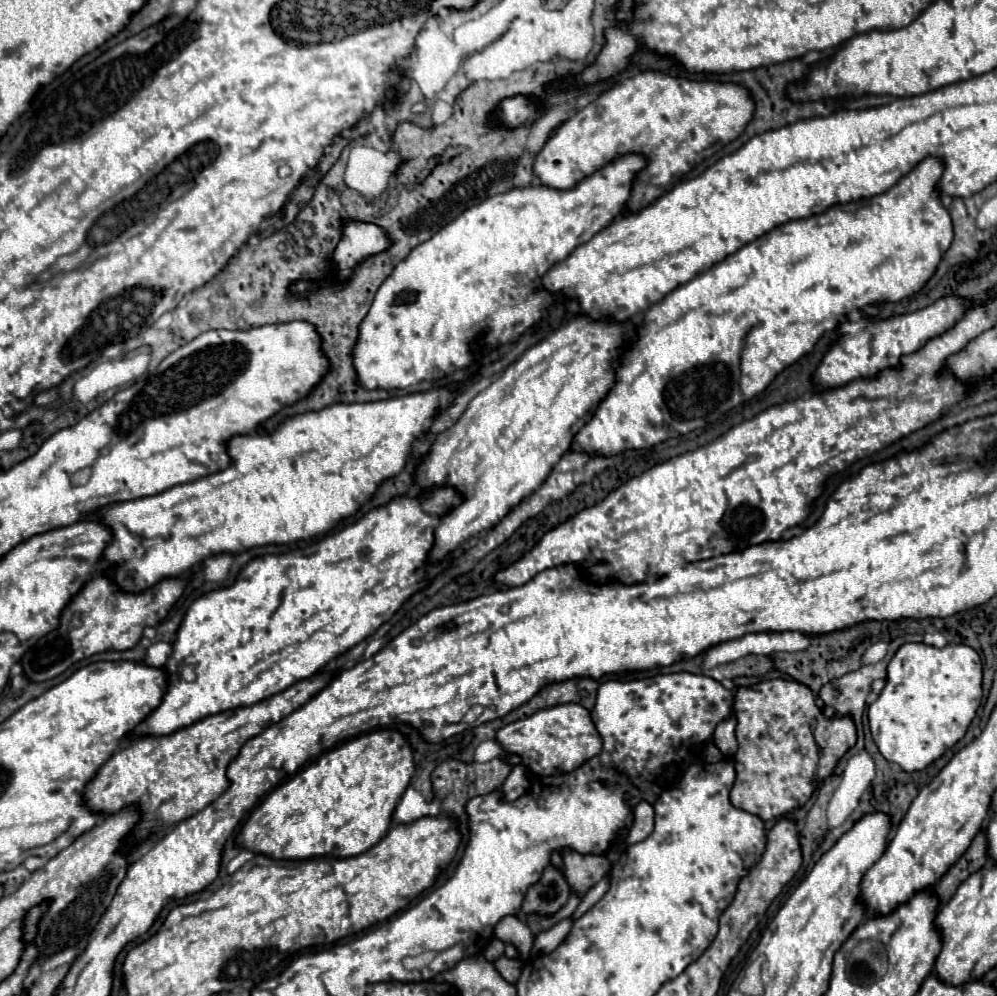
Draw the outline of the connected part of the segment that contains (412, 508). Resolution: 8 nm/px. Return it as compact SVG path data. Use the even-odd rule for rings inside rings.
M439 487L419 497L395 497L385 507L365 513L359 521L315 545L287 555L251 559L231 585L197 597L189 605L177 629L173 651L163 665L167 673L167 691L159 707L153 709L129 733L129 737L169 735L209 715L273 697L297 681L313 677L331 659L371 637L415 591L423 587L429 567L427 553L433 547L433 529L439 525L441 517L461 501L461 493L453 487ZM185 665L193 665L195 681L183 679Z

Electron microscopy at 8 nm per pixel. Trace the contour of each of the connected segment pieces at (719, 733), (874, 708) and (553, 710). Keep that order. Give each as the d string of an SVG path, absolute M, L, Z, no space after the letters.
M731 715L729 719L721 721L717 727L715 727L715 733L713 733L713 741L715 745L721 749L721 753L725 757L731 757L735 751L737 751L737 739L735 739L735 717Z
M907 643L887 665L887 685L879 693L877 701L869 705L869 727L875 745L887 761L897 763L903 771L921 771L937 761L947 749L951 749L967 733L969 723L981 705L981 659L967 645L947 645L943 649L929 647L925 643Z
M577 703L549 707L527 719L509 723L497 731L497 743L507 753L517 753L523 759L523 765L543 777L557 775L557 771L575 771L581 767L581 763L589 761L597 755L597 751L601 751L601 737L597 735L591 715Z

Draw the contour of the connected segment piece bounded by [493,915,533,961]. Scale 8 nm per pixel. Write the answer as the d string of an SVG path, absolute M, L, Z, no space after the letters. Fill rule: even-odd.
M507 915L503 917L497 925L495 925L495 931L493 935L497 939L501 939L503 943L513 943L517 945L519 953L521 953L521 959L529 959L529 951L531 951L531 945L533 945L533 933L531 929L521 921L517 919L515 915Z

